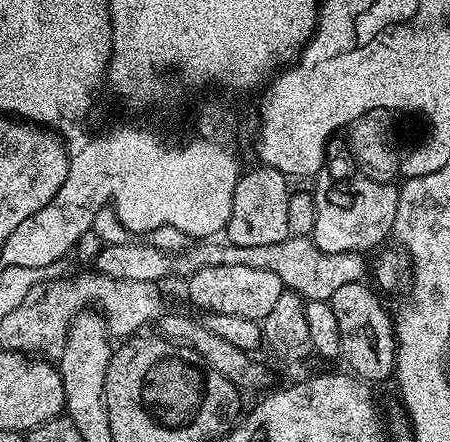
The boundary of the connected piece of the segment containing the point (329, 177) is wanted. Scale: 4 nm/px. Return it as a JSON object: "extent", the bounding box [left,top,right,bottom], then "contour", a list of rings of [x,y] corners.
{"extent":[310,145,399,253],"contour":[[[335,145],[326,151],[326,166],[315,176],[316,191],[311,197],[316,202],[314,229],[310,236],[320,251],[334,253],[368,253],[371,247],[379,248],[384,238],[389,238],[394,229],[394,217],[398,213],[399,190],[376,179],[356,176],[357,160],[347,150],[339,151]]]}

